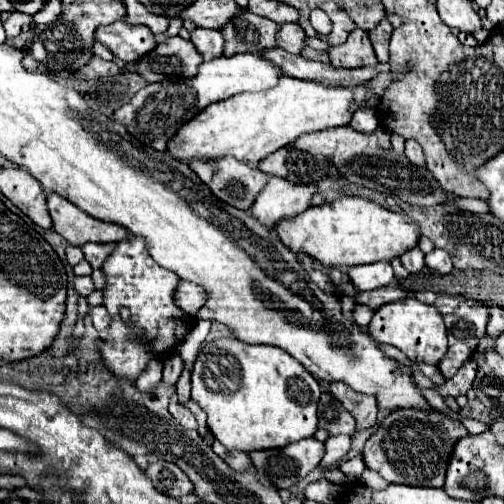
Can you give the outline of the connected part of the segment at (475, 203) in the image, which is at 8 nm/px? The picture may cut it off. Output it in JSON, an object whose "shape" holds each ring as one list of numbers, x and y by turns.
{"shape":[[458,198,454,200,454,204,462,206,464,210,470,210,470,212,490,212,490,206,486,200,476,200,476,198]]}

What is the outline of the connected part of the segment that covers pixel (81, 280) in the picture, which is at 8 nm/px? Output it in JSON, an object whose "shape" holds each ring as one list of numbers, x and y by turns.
{"shape":[[78,276,76,282,74,282,74,288,76,288,78,294,82,294,82,296,88,296,88,294,92,294,92,292,96,290,90,276]]}

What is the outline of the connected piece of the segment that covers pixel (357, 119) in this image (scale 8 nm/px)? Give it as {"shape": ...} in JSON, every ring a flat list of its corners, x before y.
{"shape":[[364,107,357,110,351,119,350,126,359,132,370,133,380,125,377,110,375,108]]}

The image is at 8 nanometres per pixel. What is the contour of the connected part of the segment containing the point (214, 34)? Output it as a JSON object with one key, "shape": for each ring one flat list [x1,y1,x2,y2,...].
{"shape":[[196,28,190,32,190,40,198,48,198,52,204,56,204,60,212,60,222,56,222,32,220,30,208,30,208,28]]}

